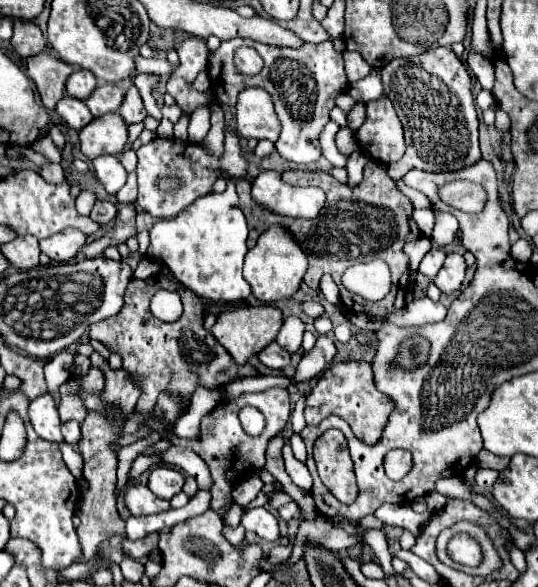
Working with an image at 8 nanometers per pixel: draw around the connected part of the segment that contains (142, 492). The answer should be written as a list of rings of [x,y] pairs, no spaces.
[[[133,484],[125,493],[125,503],[131,515],[153,515],[171,508],[170,501],[153,499],[153,493],[146,484]]]

